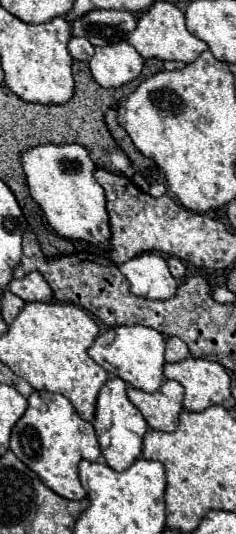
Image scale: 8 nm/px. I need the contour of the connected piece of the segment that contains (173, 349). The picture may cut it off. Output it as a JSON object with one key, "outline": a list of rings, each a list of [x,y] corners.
{"outline":[[[168,337],[166,339],[166,361],[176,363],[176,361],[184,361],[186,357],[190,357],[186,343],[178,337]]]}

